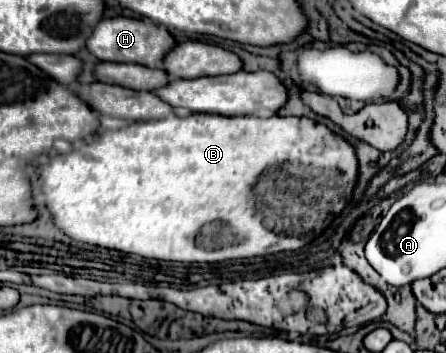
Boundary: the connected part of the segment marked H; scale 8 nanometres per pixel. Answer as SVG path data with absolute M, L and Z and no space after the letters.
M114 17L102 19L92 35L86 41L86 49L100 61L118 61L118 63L142 63L146 67L160 67L160 59L170 51L174 45L172 35L164 29L154 25L148 19L128 19L128 17Z

